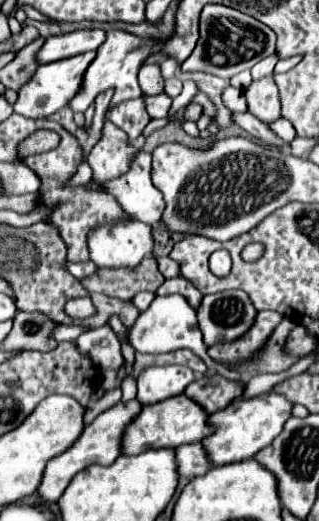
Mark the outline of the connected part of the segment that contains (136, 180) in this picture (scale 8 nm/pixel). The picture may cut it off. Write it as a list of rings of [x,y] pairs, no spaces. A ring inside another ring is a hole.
[[[138,152],[132,162],[132,168],[124,176],[110,180],[108,184],[98,184],[91,179],[86,185],[92,190],[110,192],[112,196],[116,196],[116,200],[128,214],[154,226],[162,220],[164,198],[160,190],[156,190],[152,184],[150,168],[150,154]]]

